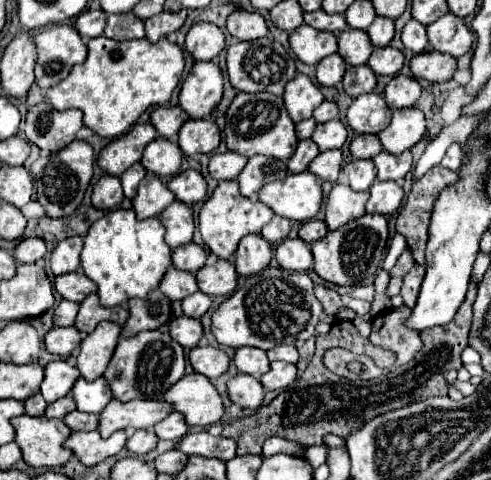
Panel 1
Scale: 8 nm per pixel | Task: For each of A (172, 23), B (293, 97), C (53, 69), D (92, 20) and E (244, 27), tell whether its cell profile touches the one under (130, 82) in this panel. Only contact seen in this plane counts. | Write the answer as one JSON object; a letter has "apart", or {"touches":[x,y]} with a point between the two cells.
{"A":{"touches":[151,42]},"B":"apart","C":{"touches":[71,68]},"D":{"touches":[94,37]},"E":"apart"}

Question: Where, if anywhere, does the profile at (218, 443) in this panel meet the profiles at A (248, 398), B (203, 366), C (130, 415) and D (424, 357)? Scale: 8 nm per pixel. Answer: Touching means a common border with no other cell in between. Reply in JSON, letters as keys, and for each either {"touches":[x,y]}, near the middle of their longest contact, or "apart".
{"A":"apart","B":"apart","C":"apart","D":{"touches":[233,439]}}

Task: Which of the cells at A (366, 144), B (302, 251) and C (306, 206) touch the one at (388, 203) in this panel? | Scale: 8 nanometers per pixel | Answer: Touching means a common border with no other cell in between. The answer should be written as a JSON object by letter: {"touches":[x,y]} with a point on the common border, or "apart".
{"A":"apart","B":"apart","C":"apart"}

